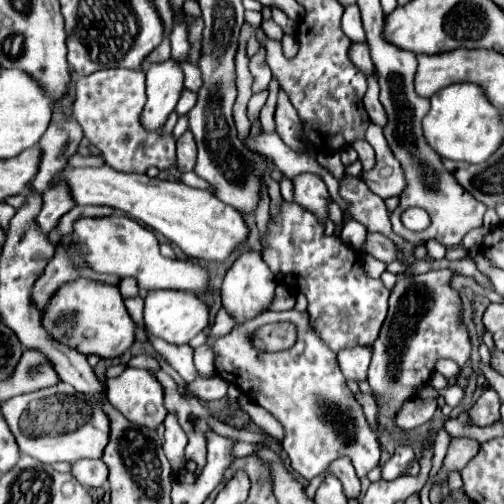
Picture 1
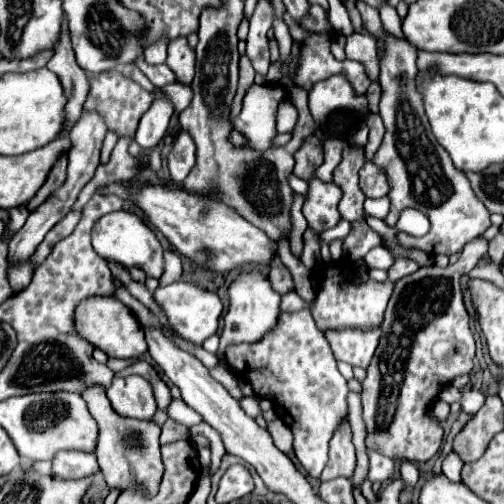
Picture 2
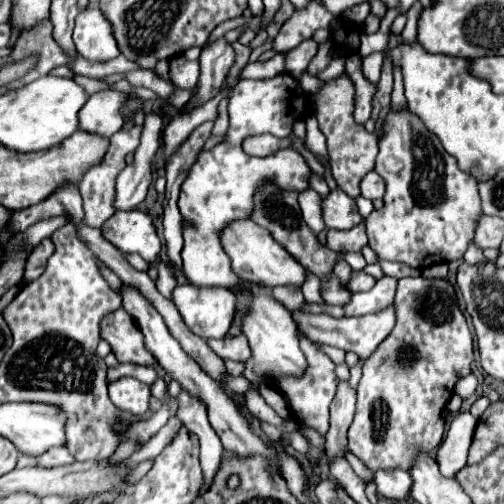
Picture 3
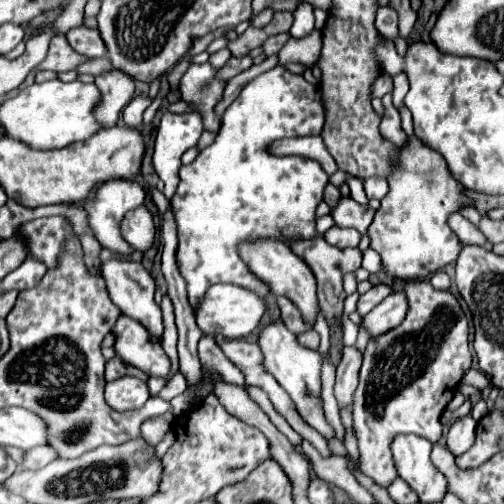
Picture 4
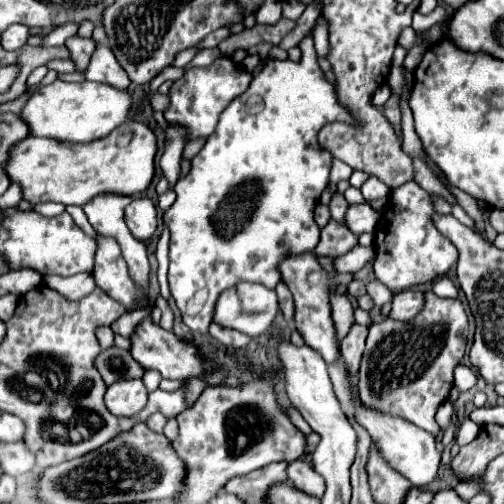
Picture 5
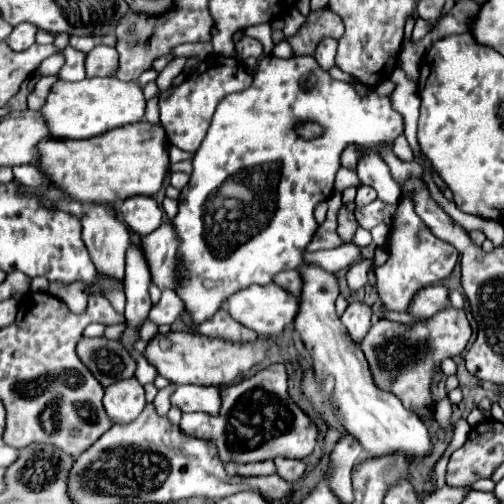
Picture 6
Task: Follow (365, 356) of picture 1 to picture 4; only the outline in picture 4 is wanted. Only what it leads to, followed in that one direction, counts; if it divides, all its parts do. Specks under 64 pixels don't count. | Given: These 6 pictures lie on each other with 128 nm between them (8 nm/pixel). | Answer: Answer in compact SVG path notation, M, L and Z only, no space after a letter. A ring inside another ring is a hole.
M392 292L392 296L384 298L372 312L364 316L364 326L368 328L370 336L378 336L402 324L406 312L408 312L408 298L404 296L404 292ZM278 296L278 306L280 306L280 312L282 312L282 320L290 328L290 332L298 334L298 332L308 330L308 326L302 322L302 316L300 316L298 308L286 296Z

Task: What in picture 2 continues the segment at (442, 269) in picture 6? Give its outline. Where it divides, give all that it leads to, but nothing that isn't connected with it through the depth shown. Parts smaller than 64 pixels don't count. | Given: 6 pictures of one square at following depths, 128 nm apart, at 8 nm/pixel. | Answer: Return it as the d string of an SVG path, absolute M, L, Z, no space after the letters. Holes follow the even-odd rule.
M386 36L386 54L380 66L380 118L384 120L386 134L372 162L378 168L384 168L384 174L390 182L390 212L384 222L388 226L396 226L404 208L416 208L430 220L430 232L426 236L414 238L406 232L398 232L398 244L406 250L422 250L428 256L434 256L434 248L436 244L440 244L440 254L452 256L460 252L466 242L484 234L492 226L492 222L484 204L476 200L472 186L468 184L468 176L454 168L448 152L432 136L422 98L416 92L416 72L416 48L412 48L406 40Z

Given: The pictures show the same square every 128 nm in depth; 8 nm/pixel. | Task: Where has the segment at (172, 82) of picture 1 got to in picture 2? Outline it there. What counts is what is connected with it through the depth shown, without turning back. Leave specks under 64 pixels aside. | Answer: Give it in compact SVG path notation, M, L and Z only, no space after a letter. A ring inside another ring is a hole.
M156 88L156 92L154 92L154 102L152 102L152 106L148 108L148 112L142 116L134 140L136 140L142 148L146 148L146 150L158 146L158 142L160 142L162 136L166 134L166 128L168 128L168 122L170 122L170 116L172 116L172 114L174 114L172 104L170 104L170 102L160 94L160 90Z

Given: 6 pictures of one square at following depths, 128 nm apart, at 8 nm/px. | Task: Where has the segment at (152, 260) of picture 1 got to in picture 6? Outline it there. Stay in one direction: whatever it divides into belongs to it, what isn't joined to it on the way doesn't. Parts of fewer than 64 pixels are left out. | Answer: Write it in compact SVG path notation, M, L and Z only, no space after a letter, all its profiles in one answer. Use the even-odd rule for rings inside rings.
M130 196L124 200L120 212L128 228L140 236L150 234L162 224L162 208L152 196Z

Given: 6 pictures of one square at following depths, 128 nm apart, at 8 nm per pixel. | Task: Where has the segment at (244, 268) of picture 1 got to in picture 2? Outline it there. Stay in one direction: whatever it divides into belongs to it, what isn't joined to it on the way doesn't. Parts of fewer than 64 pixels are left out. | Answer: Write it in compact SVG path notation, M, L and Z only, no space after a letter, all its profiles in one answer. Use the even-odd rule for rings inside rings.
M242 274L238 276L230 288L228 288L228 296L230 296L230 308L226 314L226 326L224 332L220 336L220 350L224 350L228 344L234 342L256 342L262 340L268 330L272 330L272 326L278 324L280 320L280 294L276 294L268 282L266 276L262 274Z

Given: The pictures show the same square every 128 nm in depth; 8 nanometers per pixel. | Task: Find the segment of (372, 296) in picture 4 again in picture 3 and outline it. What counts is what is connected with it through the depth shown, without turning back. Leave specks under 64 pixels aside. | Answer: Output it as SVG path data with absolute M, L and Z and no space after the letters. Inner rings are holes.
M384 276L376 282L376 286L368 292L352 294L352 300L346 304L346 316L364 316L378 312L386 308L386 304L392 304L396 292L396 278Z

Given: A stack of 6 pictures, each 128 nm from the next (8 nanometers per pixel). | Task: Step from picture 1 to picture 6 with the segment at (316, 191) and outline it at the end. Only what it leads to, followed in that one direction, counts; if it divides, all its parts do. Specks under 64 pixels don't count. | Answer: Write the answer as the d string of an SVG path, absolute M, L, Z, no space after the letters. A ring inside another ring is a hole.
M374 200L366 208L358 208L354 214L356 214L356 220L362 228L372 230L380 222L384 222L388 228L392 228L396 212L398 212L398 204L384 204L382 200Z

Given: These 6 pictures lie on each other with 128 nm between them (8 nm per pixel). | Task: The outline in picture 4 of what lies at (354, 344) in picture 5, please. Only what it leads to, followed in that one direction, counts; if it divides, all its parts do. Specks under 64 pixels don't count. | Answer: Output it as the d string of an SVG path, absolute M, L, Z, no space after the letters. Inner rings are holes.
M356 346L344 348L342 362L336 368L336 386L334 386L334 394L340 406L352 404L352 394L358 386L360 364L362 364L362 352Z

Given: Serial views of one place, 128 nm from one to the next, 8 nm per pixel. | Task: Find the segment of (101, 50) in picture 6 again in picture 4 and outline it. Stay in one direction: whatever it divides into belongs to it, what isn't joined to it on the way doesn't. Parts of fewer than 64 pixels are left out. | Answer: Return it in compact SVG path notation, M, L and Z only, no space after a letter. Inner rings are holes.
M108 70L98 74L94 84L102 92L102 102L96 114L104 128L110 128L118 122L122 108L134 98L134 80L120 70Z

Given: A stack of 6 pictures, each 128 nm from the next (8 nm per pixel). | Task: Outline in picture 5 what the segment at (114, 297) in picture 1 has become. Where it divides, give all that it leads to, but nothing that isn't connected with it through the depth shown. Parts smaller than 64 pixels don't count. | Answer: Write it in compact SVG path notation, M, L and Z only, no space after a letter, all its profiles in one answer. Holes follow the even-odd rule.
M146 318L136 334L130 338L132 340L132 356L136 362L140 362L146 370L158 370L162 374L162 378L170 378L170 380L180 380L180 382L188 382L192 378L202 378L208 372L208 360L200 360L200 354L196 352L194 342L186 342L182 338L178 338L174 332L168 332L156 324L152 324L150 318Z

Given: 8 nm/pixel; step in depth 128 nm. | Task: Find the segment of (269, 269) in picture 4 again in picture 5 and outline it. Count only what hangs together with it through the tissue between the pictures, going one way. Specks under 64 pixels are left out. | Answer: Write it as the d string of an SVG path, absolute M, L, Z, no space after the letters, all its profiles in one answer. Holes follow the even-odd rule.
M312 252L286 258L280 264L280 272L282 272L282 280L288 284L292 296L294 296L294 304L296 304L294 326L296 326L296 330L302 334L304 342L326 360L326 364L336 364L342 358L342 354L340 354L340 340L336 336L336 328L334 328L334 320L332 320L330 290L334 284L338 284L338 286L348 284L352 280L352 274L330 276L328 272L324 272L324 266L318 262L318 258Z

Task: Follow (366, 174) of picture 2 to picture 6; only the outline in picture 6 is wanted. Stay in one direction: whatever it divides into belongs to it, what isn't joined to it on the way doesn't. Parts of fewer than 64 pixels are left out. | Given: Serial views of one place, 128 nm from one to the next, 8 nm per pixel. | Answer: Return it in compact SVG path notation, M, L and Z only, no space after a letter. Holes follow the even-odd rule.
M362 186L356 194L356 208L362 208L362 206L374 202L374 200L376 200L376 190L370 188L370 186Z

